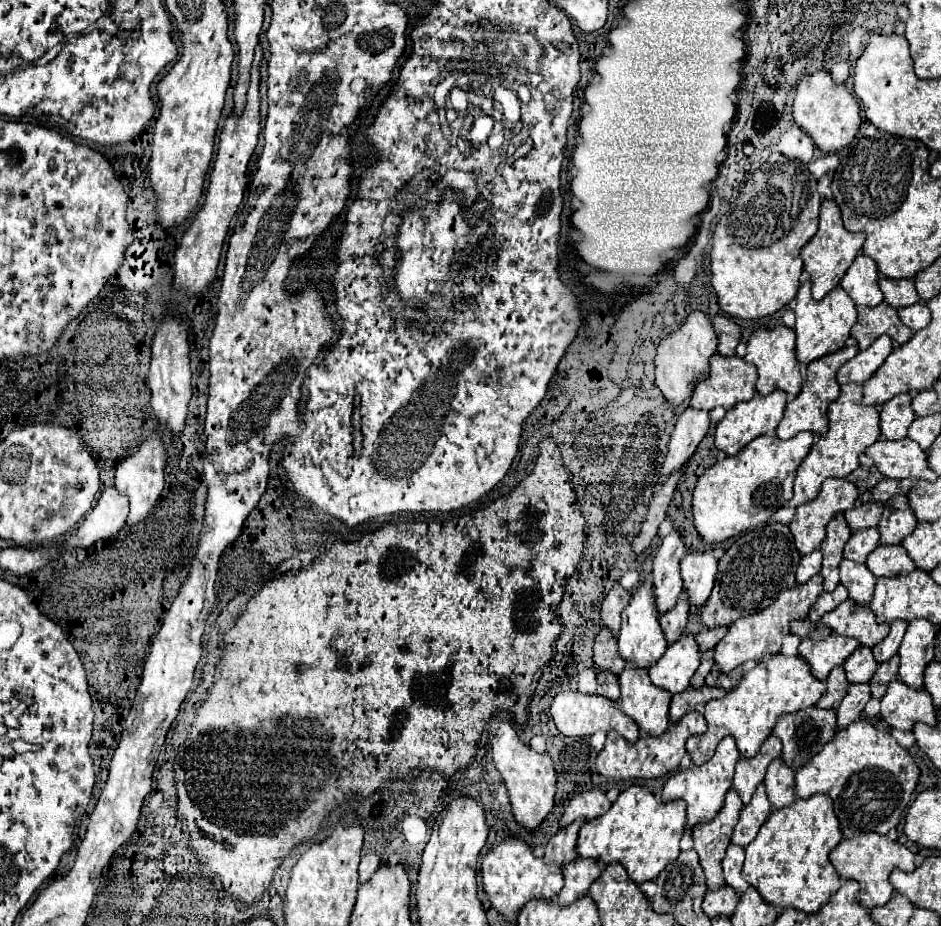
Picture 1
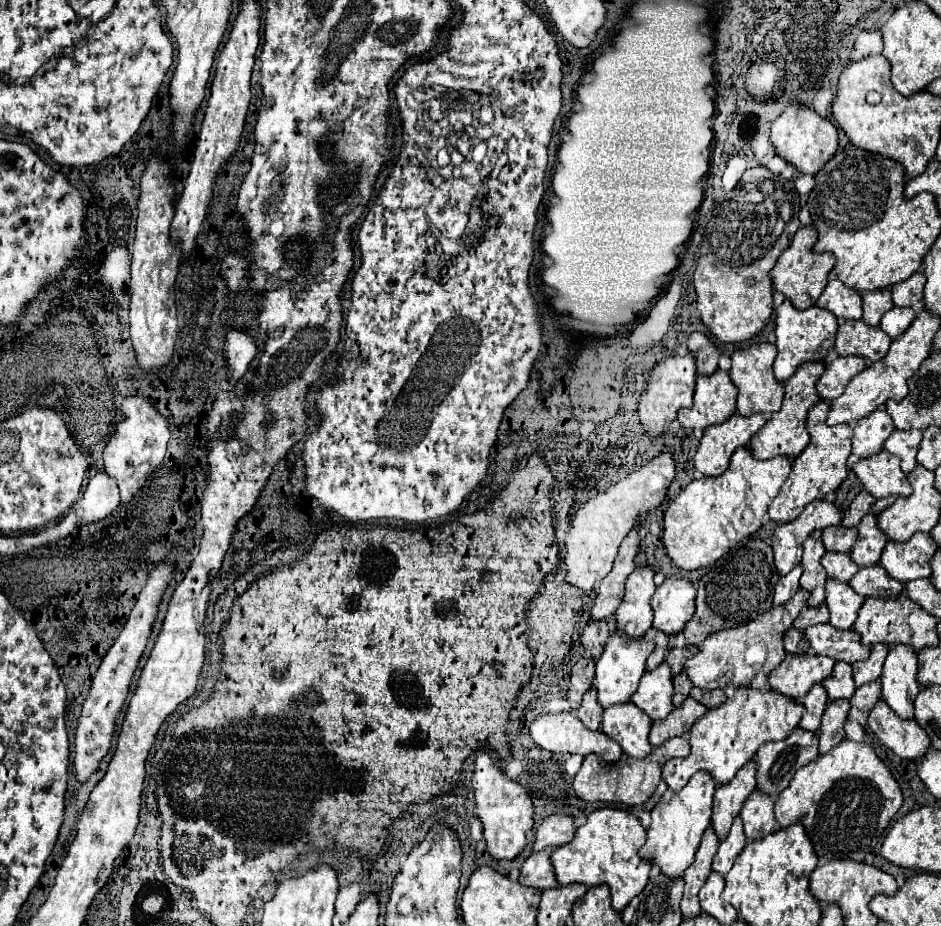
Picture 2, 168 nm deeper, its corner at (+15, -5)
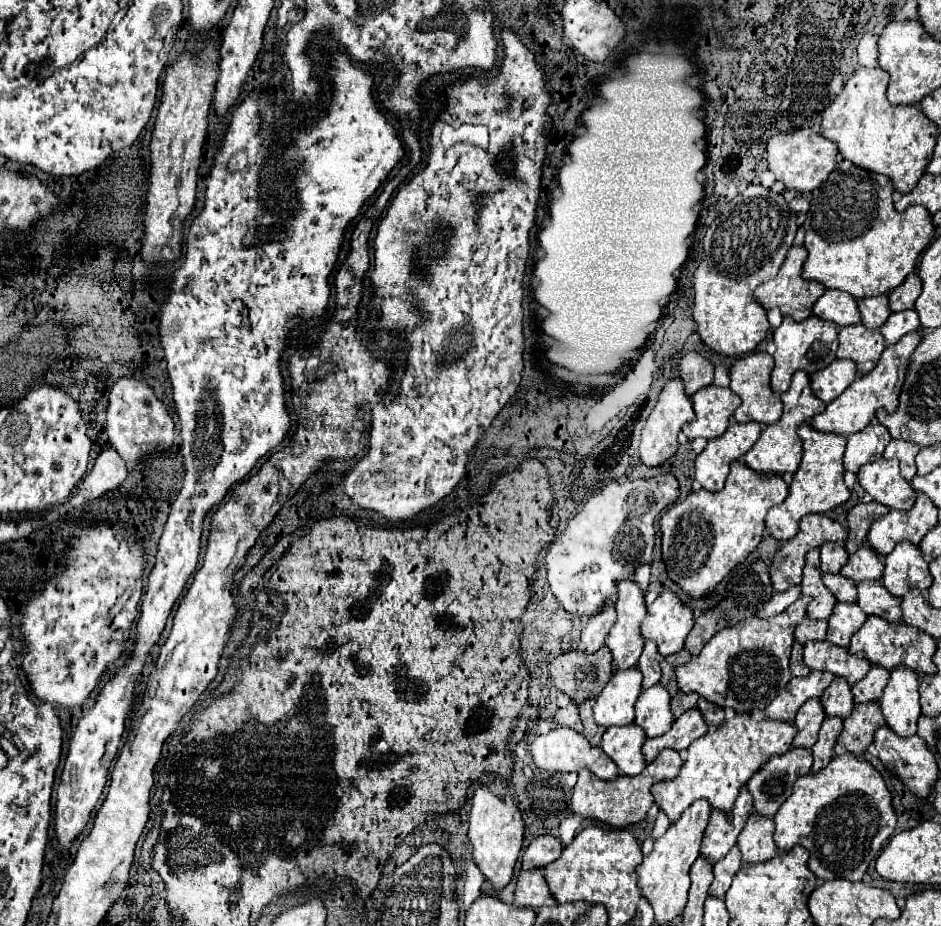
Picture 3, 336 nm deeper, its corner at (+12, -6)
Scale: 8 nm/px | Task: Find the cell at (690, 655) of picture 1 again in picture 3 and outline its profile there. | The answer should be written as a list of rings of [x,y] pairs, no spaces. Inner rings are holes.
[[[657,683],[639,693],[635,703],[635,723],[645,729],[647,737],[663,735],[671,729],[675,717],[671,713],[671,695]]]

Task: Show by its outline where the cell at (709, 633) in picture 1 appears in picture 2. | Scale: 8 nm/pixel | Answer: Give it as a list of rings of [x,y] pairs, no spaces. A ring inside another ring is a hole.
[[[670,648],[664,662],[670,666],[670,672],[672,672],[672,678],[678,676],[682,672],[682,666],[684,666],[684,660],[688,660],[692,656],[692,648]]]

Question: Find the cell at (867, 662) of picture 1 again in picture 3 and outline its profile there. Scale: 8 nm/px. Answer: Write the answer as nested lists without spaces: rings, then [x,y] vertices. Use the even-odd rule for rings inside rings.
[[[835,677],[831,681],[831,685],[825,689],[825,693],[821,695],[821,703],[825,707],[827,715],[835,715],[835,717],[849,717],[853,711],[853,693],[851,693],[851,685],[847,683],[845,677]]]

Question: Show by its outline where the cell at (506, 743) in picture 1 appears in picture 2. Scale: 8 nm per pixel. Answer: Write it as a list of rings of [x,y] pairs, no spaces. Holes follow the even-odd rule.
[[[480,752],[476,758],[472,786],[474,786],[474,802],[476,802],[474,814],[478,816],[482,824],[486,852],[498,862],[514,860],[526,846],[526,832],[534,826],[534,820],[532,820],[534,808],[532,808],[532,800],[528,792],[518,782],[508,780],[506,774],[500,772],[496,762],[486,752]]]

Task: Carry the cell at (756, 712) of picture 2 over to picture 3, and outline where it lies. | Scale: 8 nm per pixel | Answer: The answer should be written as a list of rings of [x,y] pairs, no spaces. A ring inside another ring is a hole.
[[[737,713],[733,719],[723,721],[715,731],[709,729],[709,733],[689,745],[689,755],[679,775],[675,779],[663,779],[651,787],[655,803],[667,813],[669,821],[679,819],[687,805],[699,797],[707,799],[713,809],[729,811],[739,795],[739,787],[751,779],[767,757],[785,753],[791,747],[795,733],[795,723],[775,721],[769,717],[755,723],[751,713]]]

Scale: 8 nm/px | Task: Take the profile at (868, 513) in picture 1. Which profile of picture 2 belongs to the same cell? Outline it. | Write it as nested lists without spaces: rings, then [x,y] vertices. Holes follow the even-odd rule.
[[[830,526],[822,530],[822,542],[826,552],[850,552],[856,542],[856,528]]]

